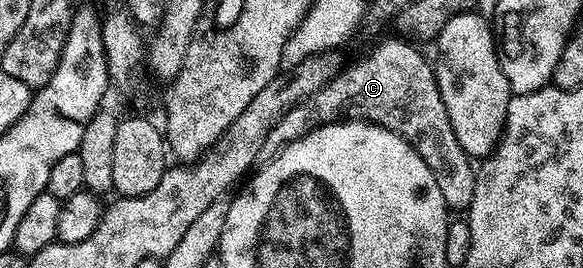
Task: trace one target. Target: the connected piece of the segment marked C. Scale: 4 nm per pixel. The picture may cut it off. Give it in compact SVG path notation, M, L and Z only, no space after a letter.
M382 38L362 59L354 61L350 67L345 67L341 72L334 74L328 83L324 83L318 91L311 93L302 103L296 103L267 133L267 141L263 141L263 149L259 149L261 163L270 163L289 143L299 141L307 133L315 129L325 127L328 123L340 123L342 121L364 121L374 123L407 141L427 161L427 169L435 173L435 182L439 185L439 193L443 193L443 201L454 212L464 212L471 205L475 197L475 181L477 173L474 160L459 145L455 137L455 129L451 129L451 117L447 117L447 105L443 105L443 97L439 93L435 67L429 63L409 43L401 39Z

